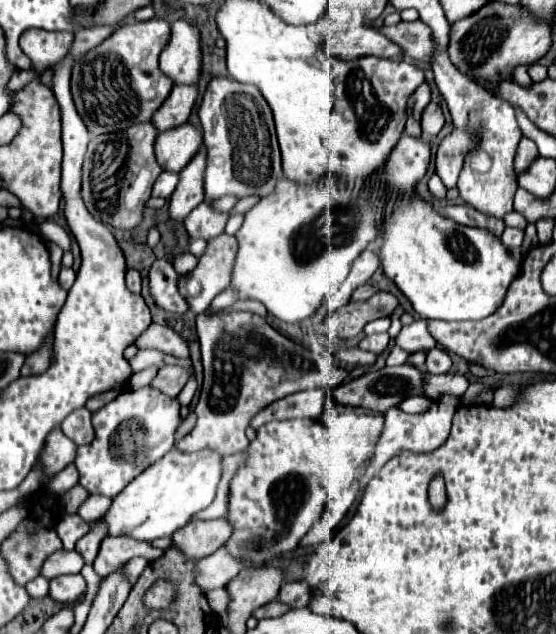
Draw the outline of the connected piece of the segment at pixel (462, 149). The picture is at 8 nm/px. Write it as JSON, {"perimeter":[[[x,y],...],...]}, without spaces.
{"perimeter":[[[453,128],[453,132],[443,138],[435,158],[435,174],[441,178],[445,188],[455,188],[463,166],[463,158],[475,148],[475,142],[477,140],[471,138],[467,130],[459,128]]]}

